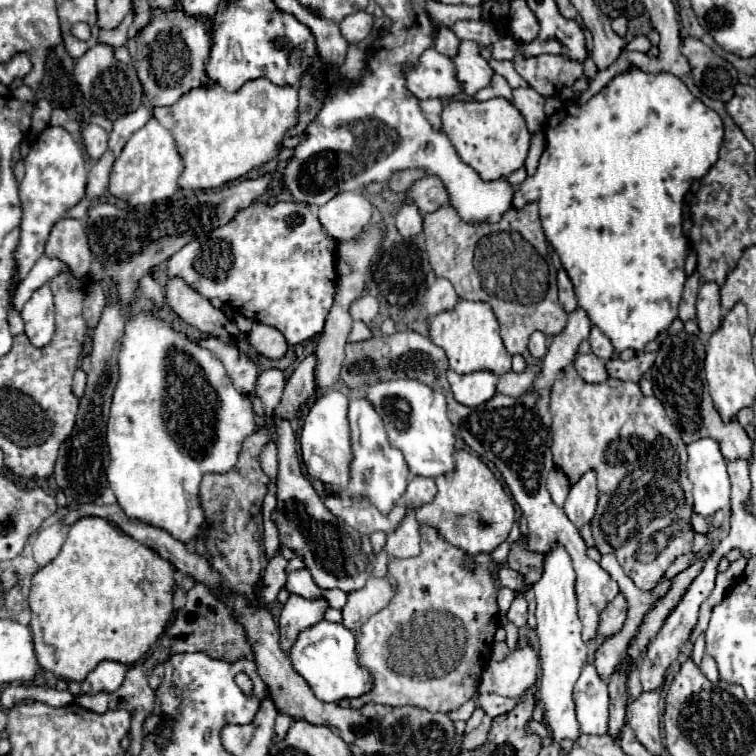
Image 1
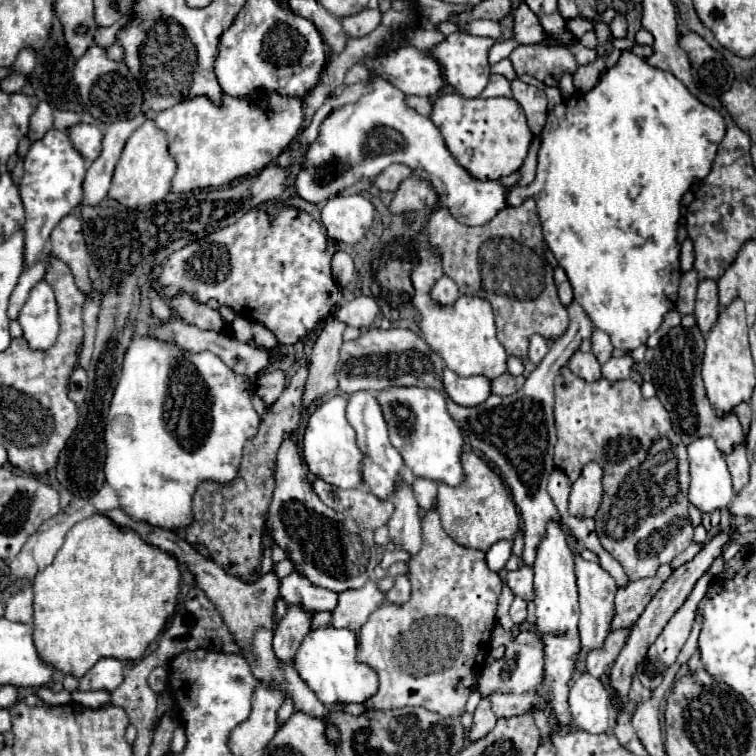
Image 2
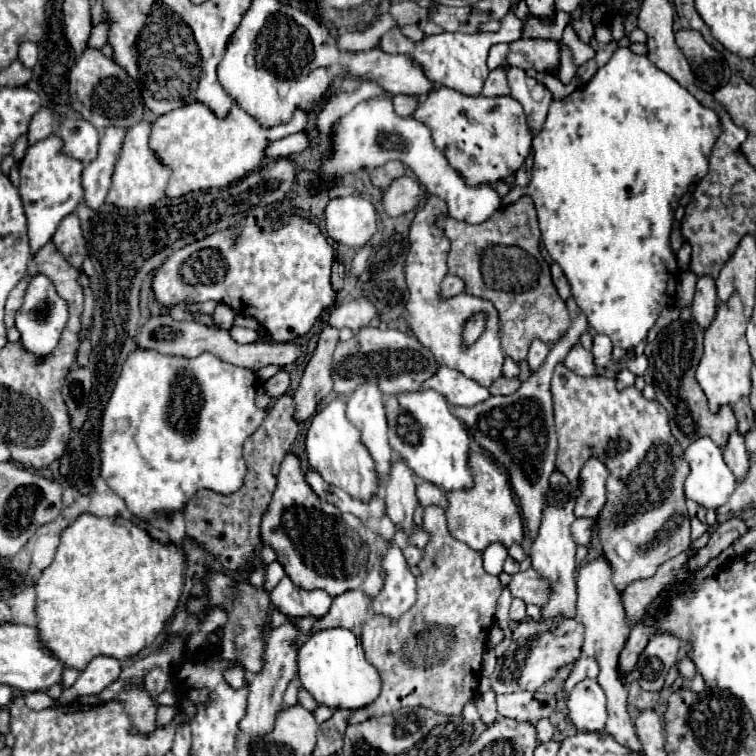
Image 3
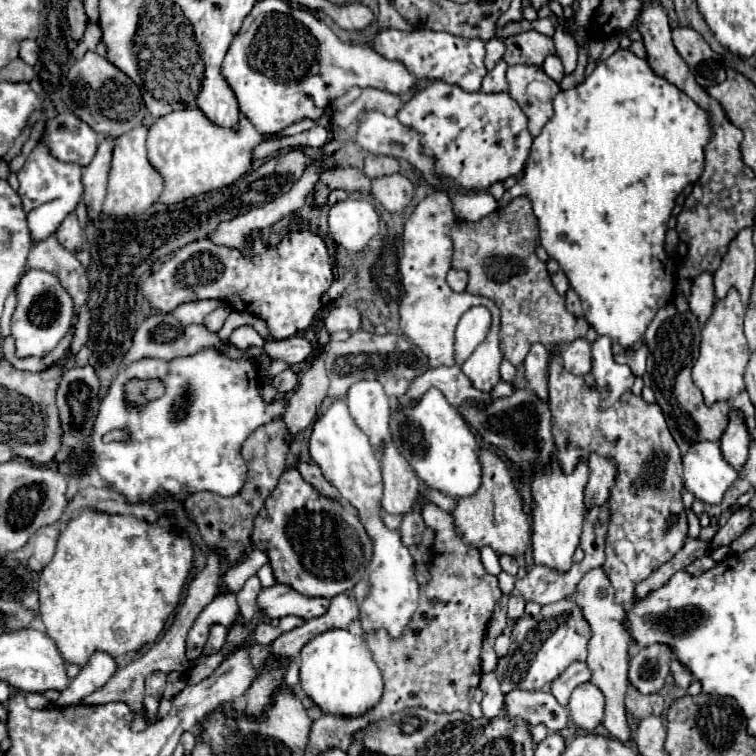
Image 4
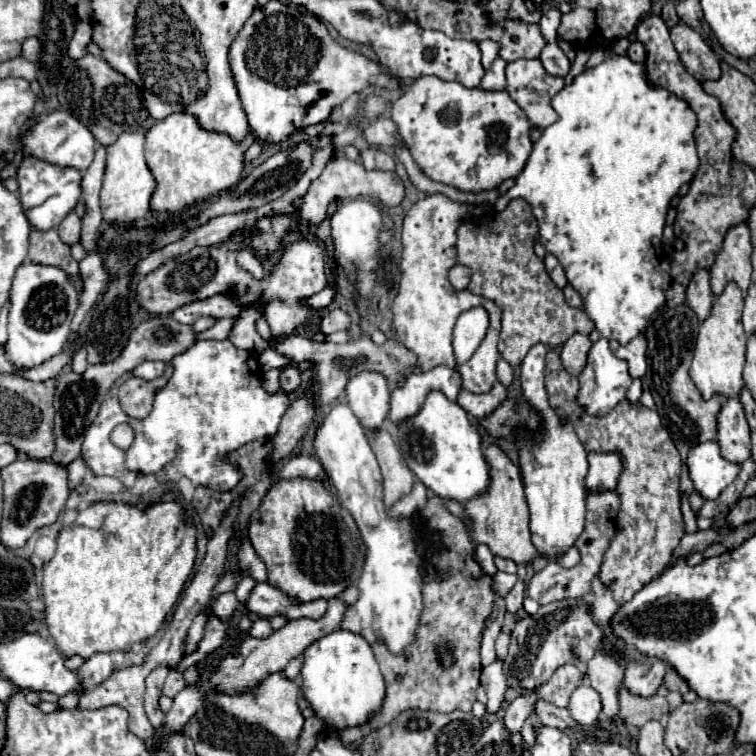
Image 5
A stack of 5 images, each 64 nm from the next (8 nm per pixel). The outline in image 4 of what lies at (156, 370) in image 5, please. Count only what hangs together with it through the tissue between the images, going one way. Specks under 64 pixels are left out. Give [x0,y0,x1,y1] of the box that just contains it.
[88,348,286,504]

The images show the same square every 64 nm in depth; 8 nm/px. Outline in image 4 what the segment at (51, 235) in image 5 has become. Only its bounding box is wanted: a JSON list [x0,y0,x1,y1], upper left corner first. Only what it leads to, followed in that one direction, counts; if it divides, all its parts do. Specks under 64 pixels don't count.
[28,234,88,310]

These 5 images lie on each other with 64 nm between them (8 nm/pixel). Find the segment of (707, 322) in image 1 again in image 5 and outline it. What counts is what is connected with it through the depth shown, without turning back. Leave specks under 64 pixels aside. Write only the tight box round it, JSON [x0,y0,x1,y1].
[686,270,712,320]

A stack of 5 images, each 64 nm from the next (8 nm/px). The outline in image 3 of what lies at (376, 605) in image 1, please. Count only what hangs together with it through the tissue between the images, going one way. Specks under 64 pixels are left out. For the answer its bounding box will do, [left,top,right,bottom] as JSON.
[310,590,370,634]

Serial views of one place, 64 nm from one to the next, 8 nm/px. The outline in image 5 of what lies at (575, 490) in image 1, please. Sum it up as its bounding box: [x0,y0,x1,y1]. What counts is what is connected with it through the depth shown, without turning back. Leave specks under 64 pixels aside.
[588,452,624,490]

